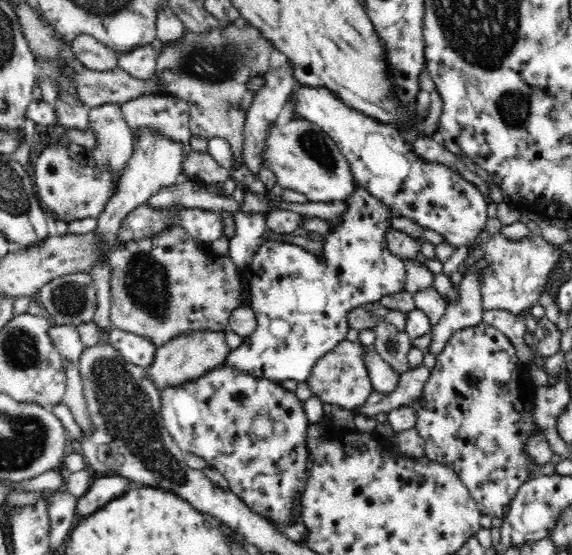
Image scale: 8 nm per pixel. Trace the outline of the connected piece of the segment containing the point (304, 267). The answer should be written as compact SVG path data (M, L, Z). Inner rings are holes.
M363 187L355 189L353 196L344 203L348 204L346 213L336 218L340 222L332 223L322 241L322 259L299 245L267 240L253 254L251 262L245 267L244 282L249 291L250 307L256 314L257 326L248 337L243 338L241 346L229 351L222 366L277 385L281 385L283 380L306 382L319 358L346 338L350 329L347 326L347 312L351 308L361 307L363 302L377 302L382 296L406 290L408 276L403 260L387 248L383 235L391 227L389 221L392 212L379 204Z

